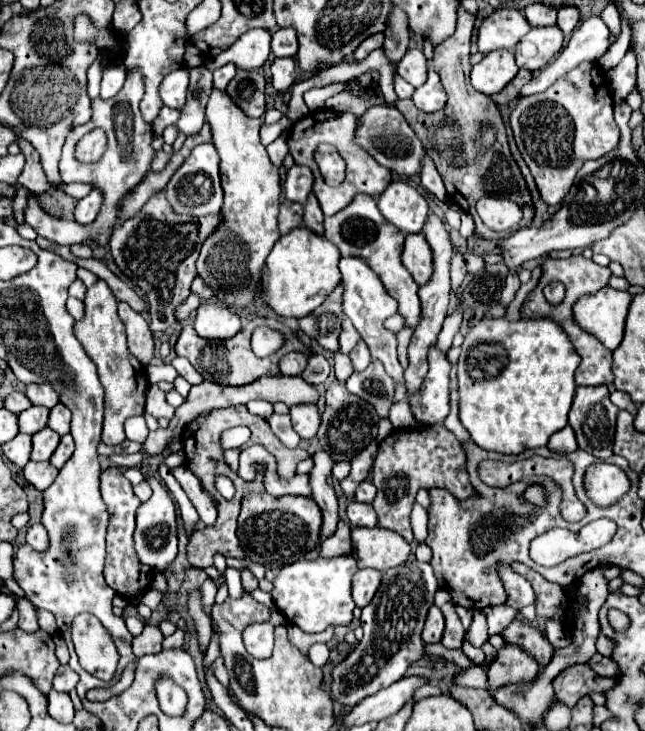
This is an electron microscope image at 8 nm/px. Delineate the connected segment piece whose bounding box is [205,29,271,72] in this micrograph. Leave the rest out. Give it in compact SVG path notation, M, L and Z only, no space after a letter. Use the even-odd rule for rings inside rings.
M253 29L241 35L227 51L219 53L216 57L205 59L205 67L213 72L215 69L233 63L237 69L253 71L263 67L271 53L271 31Z

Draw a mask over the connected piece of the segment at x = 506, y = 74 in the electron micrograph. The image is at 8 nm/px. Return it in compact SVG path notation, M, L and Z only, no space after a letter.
M497 49L473 65L471 85L485 95L495 95L517 75L517 71L519 67L515 65L513 51Z

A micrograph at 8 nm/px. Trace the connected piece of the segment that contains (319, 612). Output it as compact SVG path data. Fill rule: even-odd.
M351 555L327 561L299 559L275 573L271 591L273 603L289 623L297 625L305 633L321 633L327 627L349 625L353 621L355 609L355 603L351 599L351 579L357 571L357 561Z

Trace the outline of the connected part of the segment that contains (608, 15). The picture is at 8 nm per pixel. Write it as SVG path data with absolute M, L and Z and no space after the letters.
M609 3L609 5L603 9L601 19L603 19L605 25L611 29L611 33L615 33L615 37L619 37L619 33L621 33L621 23L619 23L619 9L615 7L615 3Z

